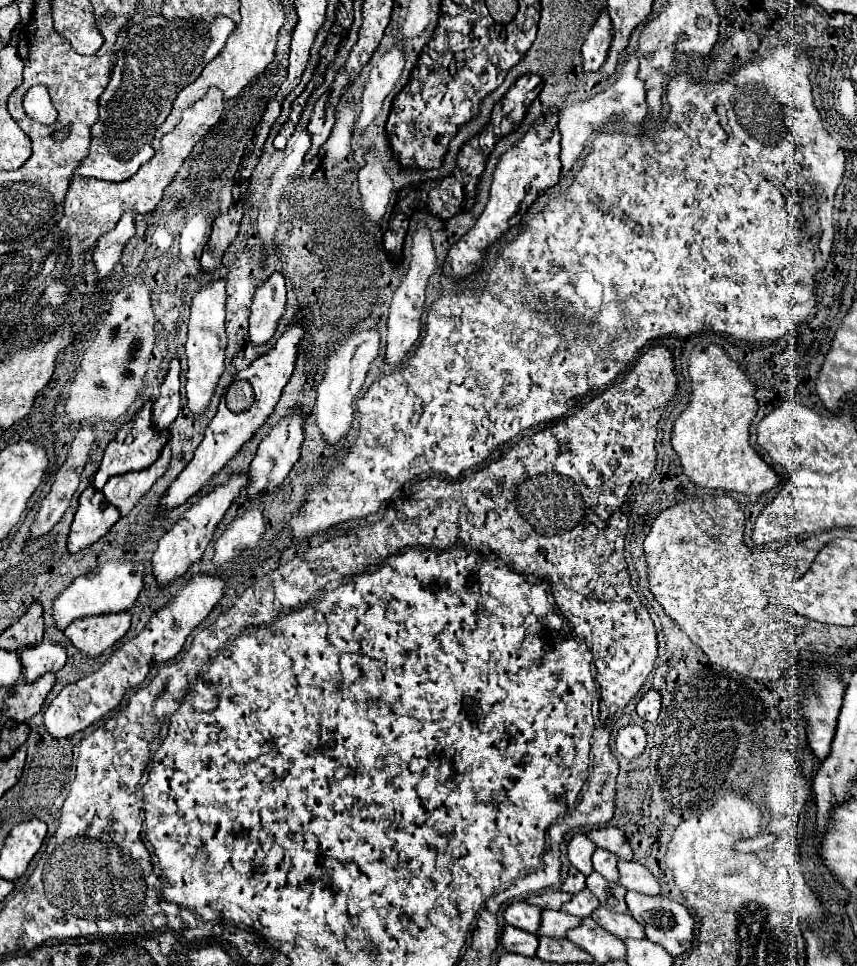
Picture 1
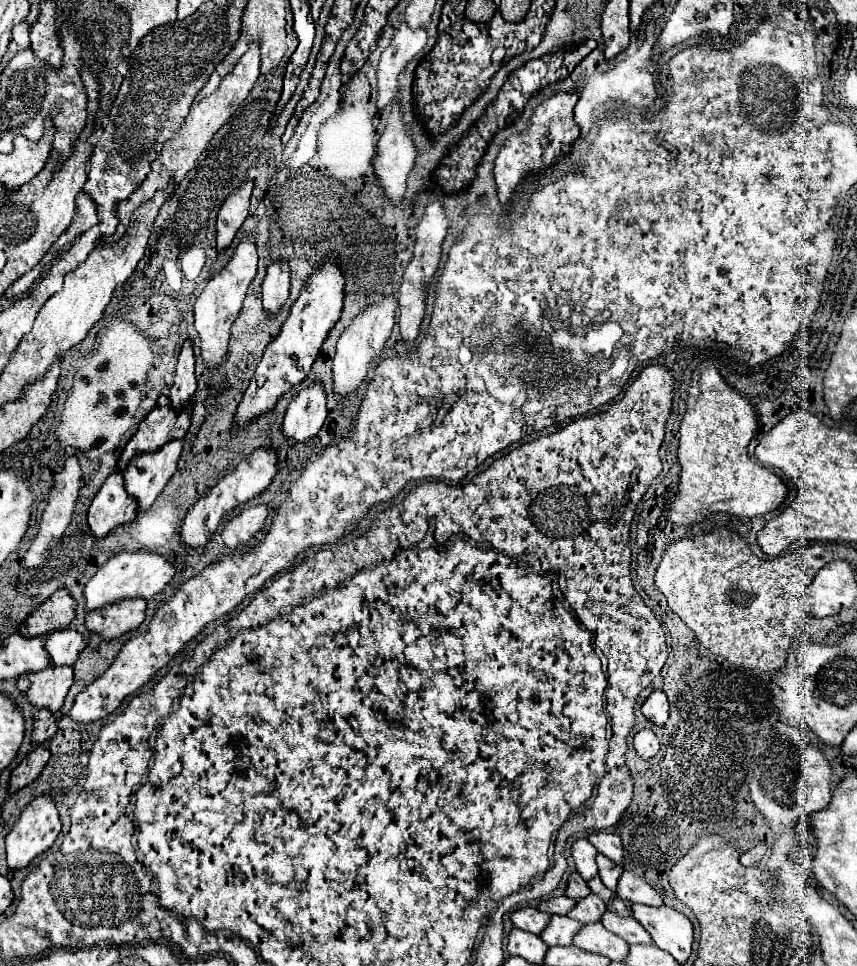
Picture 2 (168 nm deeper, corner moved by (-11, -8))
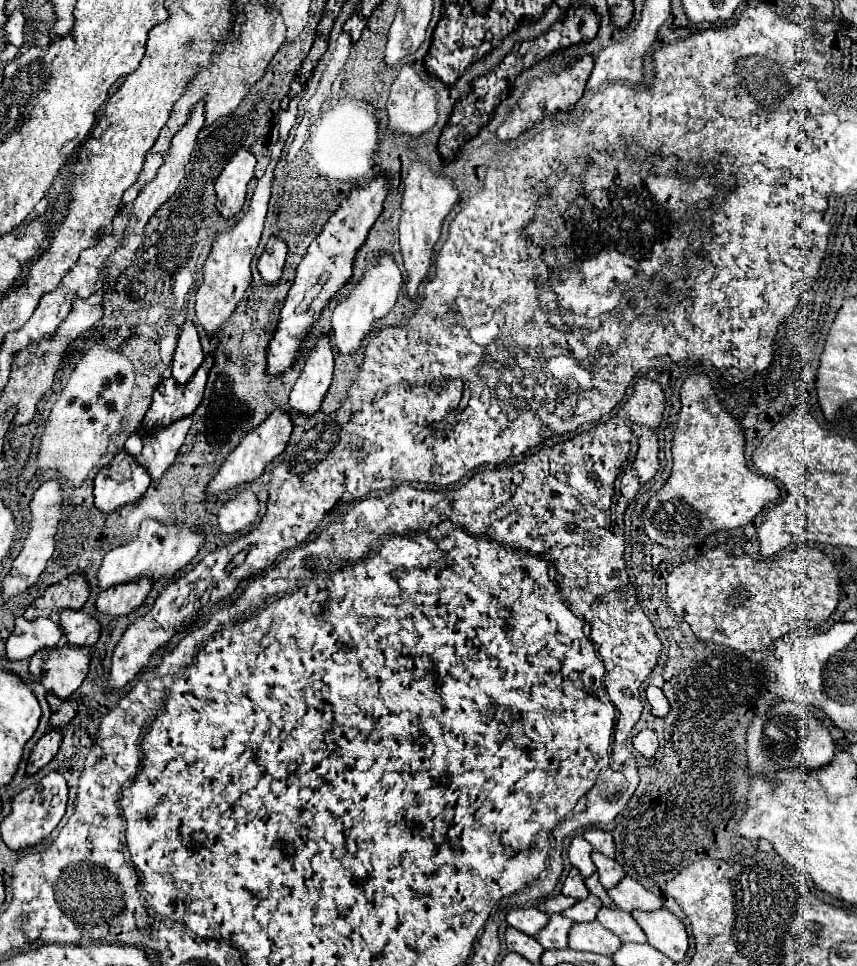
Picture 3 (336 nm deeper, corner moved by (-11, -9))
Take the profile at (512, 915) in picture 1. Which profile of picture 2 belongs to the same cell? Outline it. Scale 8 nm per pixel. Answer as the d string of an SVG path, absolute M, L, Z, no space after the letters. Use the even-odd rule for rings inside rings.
M521 908L521 910L515 910L511 914L511 922L525 930L525 932L531 932L531 934L541 934L547 926L551 916L547 916L545 912L537 910L537 908Z

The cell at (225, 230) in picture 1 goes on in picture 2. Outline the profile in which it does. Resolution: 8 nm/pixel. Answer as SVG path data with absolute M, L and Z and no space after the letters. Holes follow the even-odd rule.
M245 180L233 194L225 198L217 214L217 248L223 250L231 244L237 230L249 212L249 198L253 190L253 180Z

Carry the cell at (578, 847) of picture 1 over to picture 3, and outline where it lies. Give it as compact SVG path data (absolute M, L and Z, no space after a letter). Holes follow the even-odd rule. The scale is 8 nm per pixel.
M575 837L571 841L569 861L571 861L573 867L577 867L581 871L583 877L591 877L597 871L595 863L591 861L591 851L593 851L593 847L583 837Z

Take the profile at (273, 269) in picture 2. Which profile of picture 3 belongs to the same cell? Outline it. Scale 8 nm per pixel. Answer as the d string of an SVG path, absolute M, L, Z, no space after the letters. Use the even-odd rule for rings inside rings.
M271 237L265 247L265 253L261 255L261 259L257 263L257 269L259 269L265 283L273 285L273 283L281 281L285 257L287 257L287 245L283 241Z

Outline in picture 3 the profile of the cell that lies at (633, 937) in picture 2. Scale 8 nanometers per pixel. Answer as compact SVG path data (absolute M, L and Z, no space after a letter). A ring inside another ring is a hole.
M601 907L599 913L597 913L597 921L603 927L607 927L609 931L613 931L623 943L627 943L627 941L647 943L647 937L643 935L643 929L635 923L635 919L631 917L631 913L627 913L627 911Z

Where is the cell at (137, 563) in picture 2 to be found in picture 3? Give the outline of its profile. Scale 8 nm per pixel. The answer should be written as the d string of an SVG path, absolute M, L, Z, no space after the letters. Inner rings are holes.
M145 519L141 523L141 531L139 531L137 539L133 539L127 545L119 545L105 555L103 565L97 573L99 589L105 591L107 587L115 587L119 583L129 583L129 581L141 579L141 577L147 577L153 583L161 577L171 577L197 555L201 545L203 545L203 537L193 527L161 525L155 519Z

